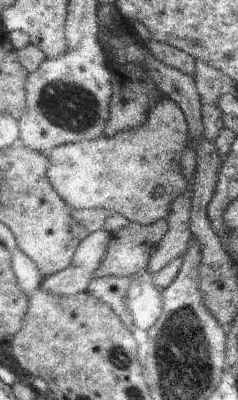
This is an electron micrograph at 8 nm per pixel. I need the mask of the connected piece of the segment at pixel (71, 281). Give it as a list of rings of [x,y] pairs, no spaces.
[[[100,229],[83,239],[71,265],[56,274],[45,277],[39,288],[47,294],[68,296],[87,291],[93,274],[108,253],[111,233]]]

